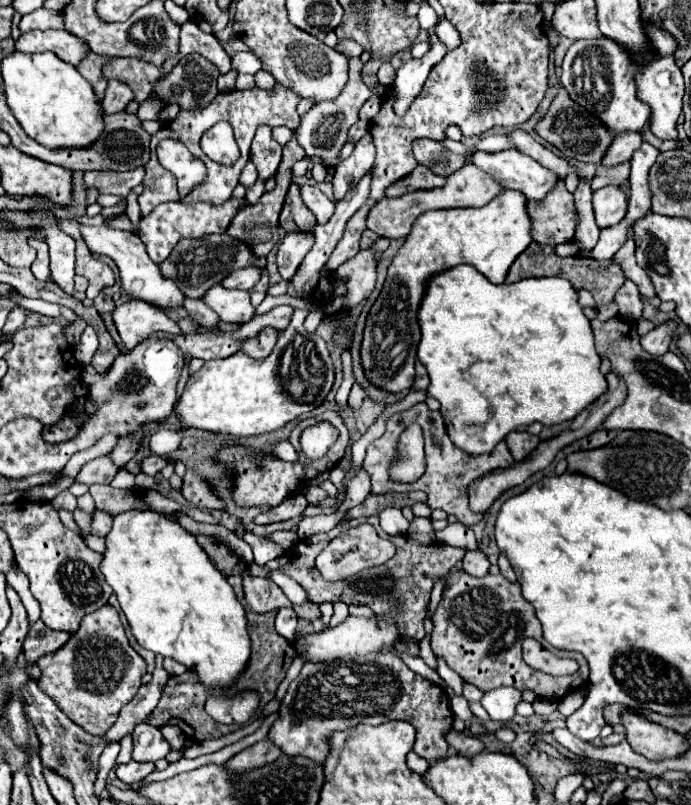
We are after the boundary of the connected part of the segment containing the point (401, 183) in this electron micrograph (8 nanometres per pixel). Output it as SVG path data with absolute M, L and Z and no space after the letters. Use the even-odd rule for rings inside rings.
M416 166L408 176L396 180L394 184L390 184L386 194L388 196L400 196L400 192L412 192L416 188L438 188L440 184L444 184L442 176L432 174L430 168Z

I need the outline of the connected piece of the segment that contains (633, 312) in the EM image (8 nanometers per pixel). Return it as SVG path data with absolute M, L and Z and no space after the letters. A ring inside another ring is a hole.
M626 280L624 286L618 290L616 294L616 304L620 308L620 316L624 318L634 318L640 320L642 318L642 296L638 292L638 286L632 280Z

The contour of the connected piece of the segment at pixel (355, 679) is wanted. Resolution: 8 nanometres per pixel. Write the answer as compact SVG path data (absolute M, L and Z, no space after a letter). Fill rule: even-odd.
M390 652L382 656L366 656L364 660L352 660L352 662L334 660L334 662L324 662L324 664L304 664L298 678L290 684L286 692L286 700L282 700L280 710L278 710L280 718L268 730L266 740L276 744L286 756L306 756L316 762L324 762L324 756L328 752L326 738L332 734L332 730L344 730L360 722L382 724L388 720L408 720L418 730L414 752L422 756L424 760L428 760L428 764L434 764L448 754L450 746L446 742L446 734L452 730L454 716L450 710L450 700L446 692L440 686L436 684L432 686L432 684L434 682L412 672L400 656L390 654ZM424 744L428 746L434 744L434 750L424 750Z

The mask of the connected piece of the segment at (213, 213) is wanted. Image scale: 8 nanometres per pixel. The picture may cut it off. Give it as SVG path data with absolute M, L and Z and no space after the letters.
M228 200L222 206L214 206L214 204L204 204L204 202L196 202L196 204L184 204L184 202L166 202L156 206L148 216L144 216L140 220L140 240L146 244L148 256L160 264L162 260L166 260L172 252L172 248L178 244L178 240L182 238L200 238L204 234L214 234L214 232L226 232L230 220L236 216L238 208L244 204L244 200Z

